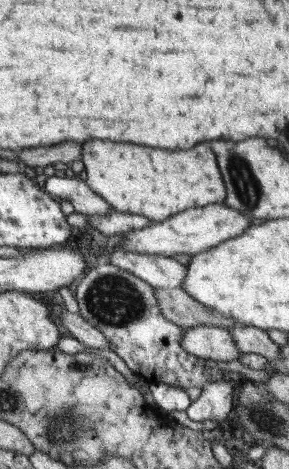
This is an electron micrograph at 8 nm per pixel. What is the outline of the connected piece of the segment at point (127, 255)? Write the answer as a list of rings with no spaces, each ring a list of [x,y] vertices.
[[[115,244],[109,264],[117,266],[125,272],[131,272],[133,276],[141,278],[143,282],[151,284],[153,288],[183,288],[187,266],[179,264],[173,258],[159,256],[159,254],[137,254],[137,252],[125,252],[121,246]]]

